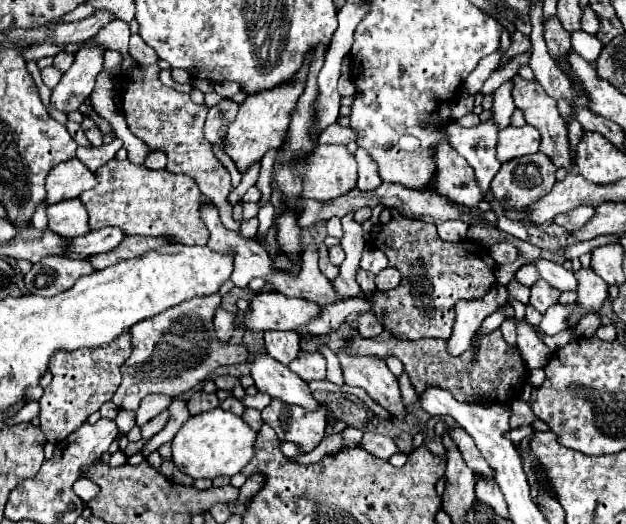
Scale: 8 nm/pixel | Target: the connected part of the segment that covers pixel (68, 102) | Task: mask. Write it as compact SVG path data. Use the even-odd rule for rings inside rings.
M85 41L81 49L75 53L73 67L63 73L63 79L51 93L53 107L71 113L91 95L95 87L97 75L103 71L103 55L105 47L95 41Z

